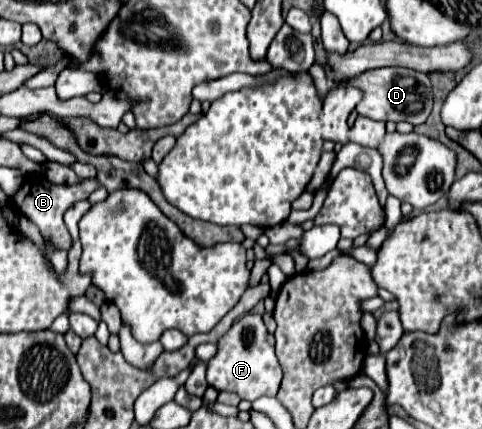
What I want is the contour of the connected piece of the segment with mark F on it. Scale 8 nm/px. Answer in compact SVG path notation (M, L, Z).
M255 312L241 316L217 342L217 354L207 362L207 382L219 392L235 392L243 400L275 396L281 384L281 366L275 356L275 336L267 332L263 318Z

